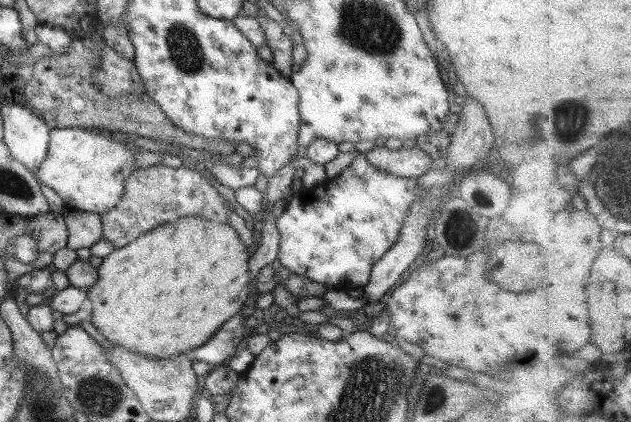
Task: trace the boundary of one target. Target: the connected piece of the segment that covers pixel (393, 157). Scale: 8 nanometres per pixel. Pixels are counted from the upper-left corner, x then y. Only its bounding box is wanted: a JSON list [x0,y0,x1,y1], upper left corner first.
[364,144,432,179]

